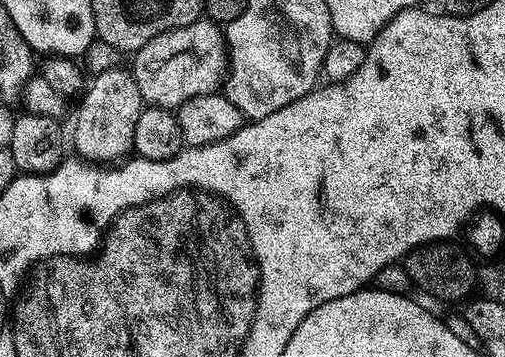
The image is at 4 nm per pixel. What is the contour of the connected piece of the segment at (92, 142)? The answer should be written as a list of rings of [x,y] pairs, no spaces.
[[[130,70],[103,71],[92,83],[90,80],[79,100],[75,111],[74,154],[95,165],[111,165],[130,156],[135,146],[133,129],[137,129],[137,117],[145,106],[134,74]]]

